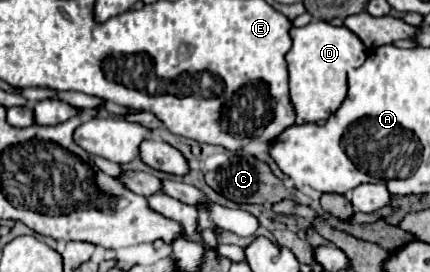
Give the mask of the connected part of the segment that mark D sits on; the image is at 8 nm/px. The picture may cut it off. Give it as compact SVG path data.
M310 21L306 27L294 27L292 49L286 53L286 63L290 71L290 97L296 107L296 123L316 123L326 121L344 101L348 83L346 69L350 63L366 61L364 43L346 27L334 27L326 21Z

